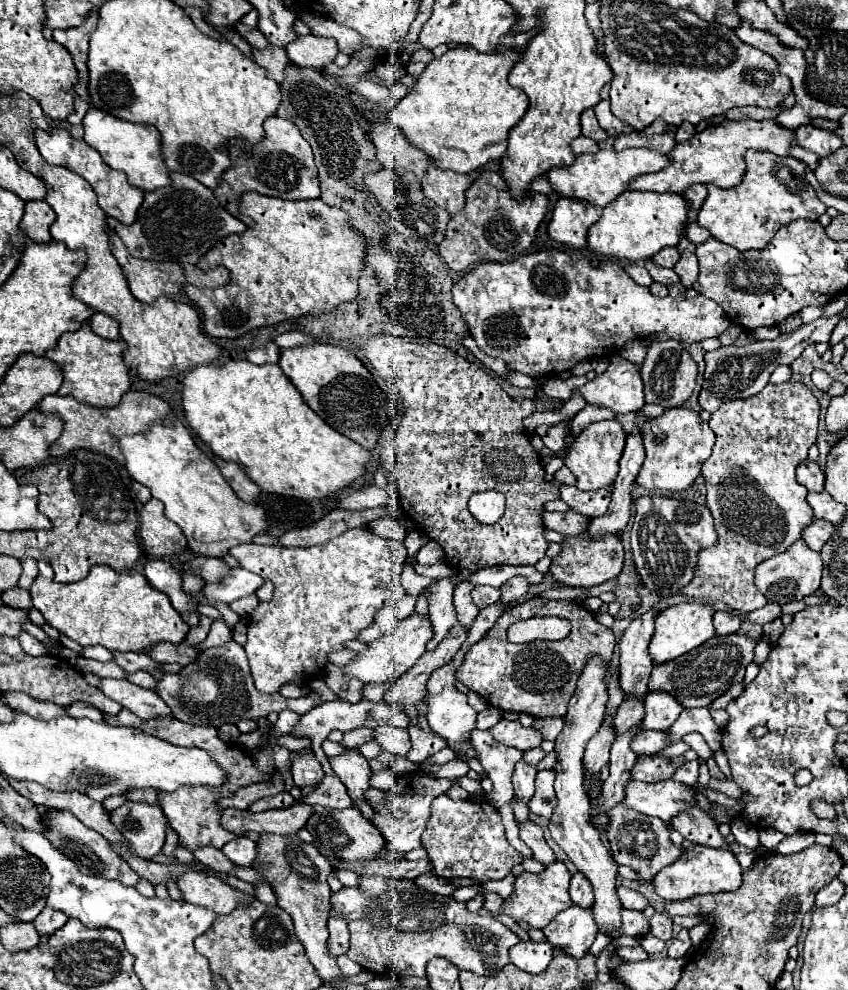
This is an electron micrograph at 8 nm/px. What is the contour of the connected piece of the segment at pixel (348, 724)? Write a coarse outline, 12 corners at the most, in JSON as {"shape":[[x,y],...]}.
{"shape":[[386,701],[322,703],[290,735],[310,737],[325,775],[334,774],[320,743],[328,733],[380,725],[406,729],[406,711]]}

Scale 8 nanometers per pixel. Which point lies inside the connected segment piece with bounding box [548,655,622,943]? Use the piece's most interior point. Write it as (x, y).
(569, 826)

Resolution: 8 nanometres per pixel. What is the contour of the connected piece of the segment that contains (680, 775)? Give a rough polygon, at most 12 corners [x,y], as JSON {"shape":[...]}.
{"shape":[[686,761],[672,779],[696,785],[698,761]]}

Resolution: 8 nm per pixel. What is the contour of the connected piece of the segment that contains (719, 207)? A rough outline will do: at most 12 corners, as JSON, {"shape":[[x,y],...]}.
{"shape":[[748,151],[742,185],[707,185],[698,225],[764,249],[826,205],[794,157]]}

